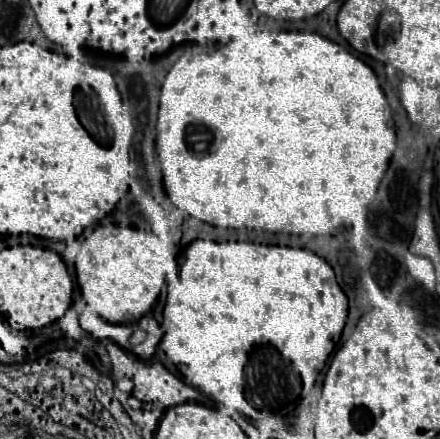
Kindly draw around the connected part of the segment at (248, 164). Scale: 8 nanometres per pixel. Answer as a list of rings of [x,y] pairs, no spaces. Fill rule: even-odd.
[[[268,31],[242,37],[232,41],[214,53],[192,55],[184,53],[168,71],[160,89],[160,109],[156,123],[156,153],[164,175],[164,187],[168,199],[188,215],[206,221],[216,227],[232,229],[264,229],[294,235],[336,235],[344,225],[348,227],[350,217],[356,209],[366,207],[374,197],[376,189],[388,169],[392,153],[396,149],[396,129],[390,105],[380,89],[374,71],[346,51],[342,45],[318,35],[302,31]]]

